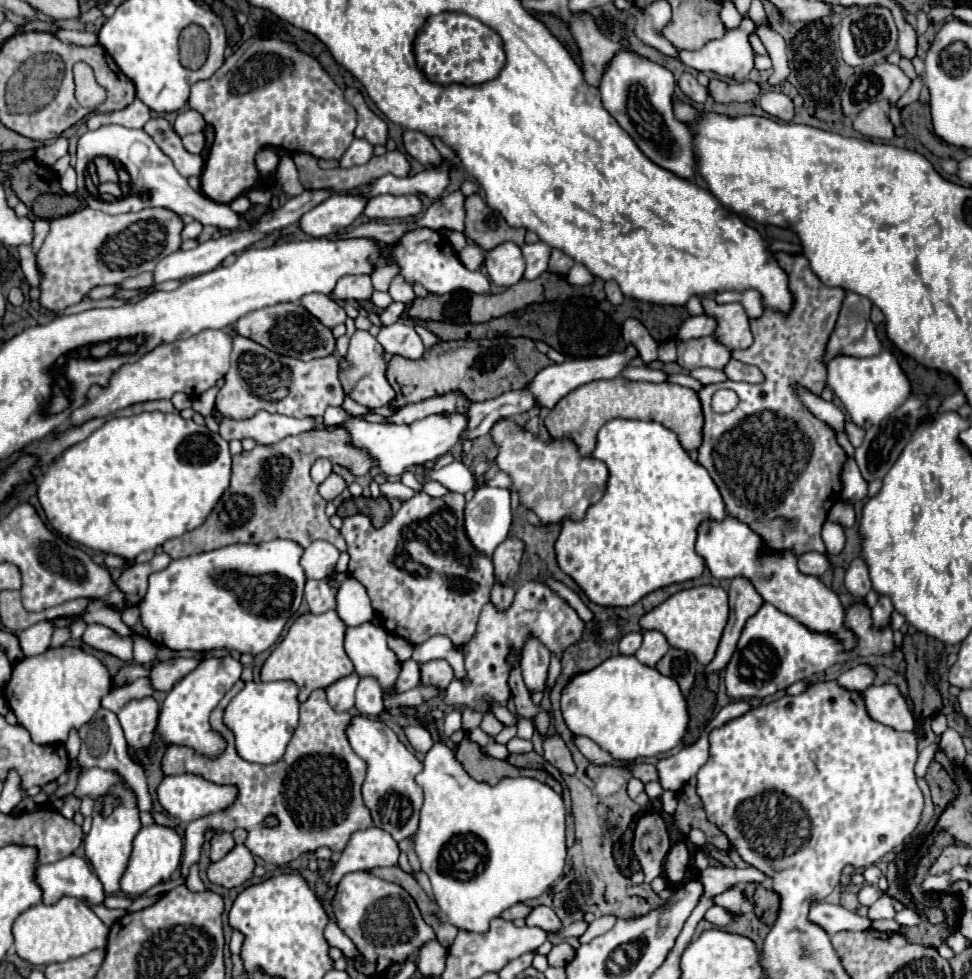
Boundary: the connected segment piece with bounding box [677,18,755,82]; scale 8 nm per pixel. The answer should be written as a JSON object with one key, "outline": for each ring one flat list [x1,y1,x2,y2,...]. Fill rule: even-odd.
{"outline":[[743,18,743,24,737,30,727,30,721,40,711,40,695,52,679,50,679,62,699,72,715,72,723,78,743,82,753,70,753,48,747,40,753,30,753,22]]}

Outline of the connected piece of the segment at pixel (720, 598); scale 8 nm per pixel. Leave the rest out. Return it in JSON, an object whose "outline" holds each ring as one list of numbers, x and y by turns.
{"outline":[[697,586,669,596,663,604,647,612,639,624,643,630,661,632,673,648,691,652,697,658,697,662,709,664,715,656,721,632,727,624,727,616,729,616,727,592,719,586]]}

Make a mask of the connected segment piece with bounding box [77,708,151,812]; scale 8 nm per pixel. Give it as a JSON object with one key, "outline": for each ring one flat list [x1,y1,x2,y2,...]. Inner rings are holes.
{"outline":[[99,708,99,710,93,714,93,718,91,718,87,724,83,724,83,726,79,728,79,736,81,736,81,742,83,742,83,744,81,744,81,752,79,752,79,756,77,756,79,764,81,764,83,768,93,768,93,766,97,766,97,768,103,768,103,770,113,770,113,772,117,772,117,774,123,776,125,782,135,790,137,800,139,800,139,810,151,812,151,796,149,796,149,792,147,792,147,780,145,780,143,766,137,764,137,762,133,762,133,760,129,758,129,754,127,754,127,742,125,742,125,738,123,738,123,730,121,730,121,726,119,726,117,716,115,716,113,712,109,712,109,710,105,710,105,708]]}

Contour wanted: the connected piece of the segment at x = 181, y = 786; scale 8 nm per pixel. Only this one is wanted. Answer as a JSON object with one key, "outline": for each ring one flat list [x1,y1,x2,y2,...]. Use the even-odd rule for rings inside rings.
{"outline":[[195,774,165,776,157,786,159,804,181,822,227,808,237,796,233,786,217,786]]}

